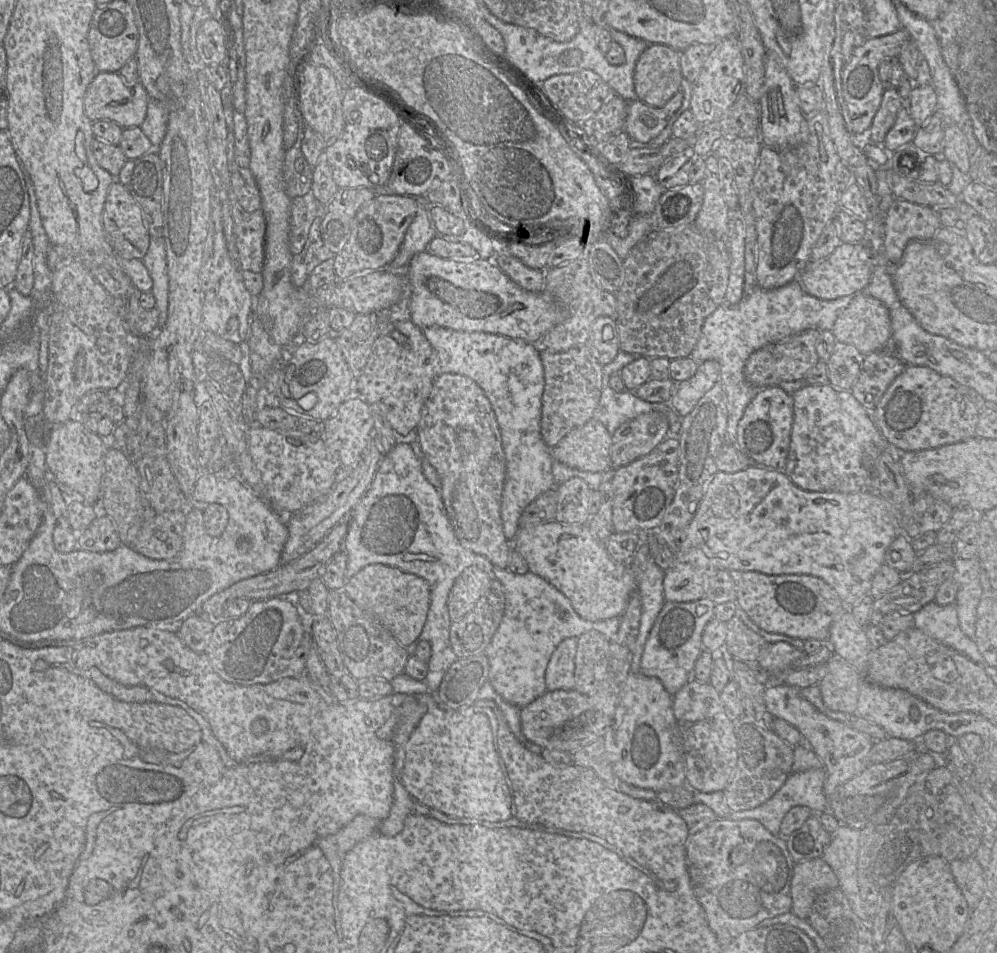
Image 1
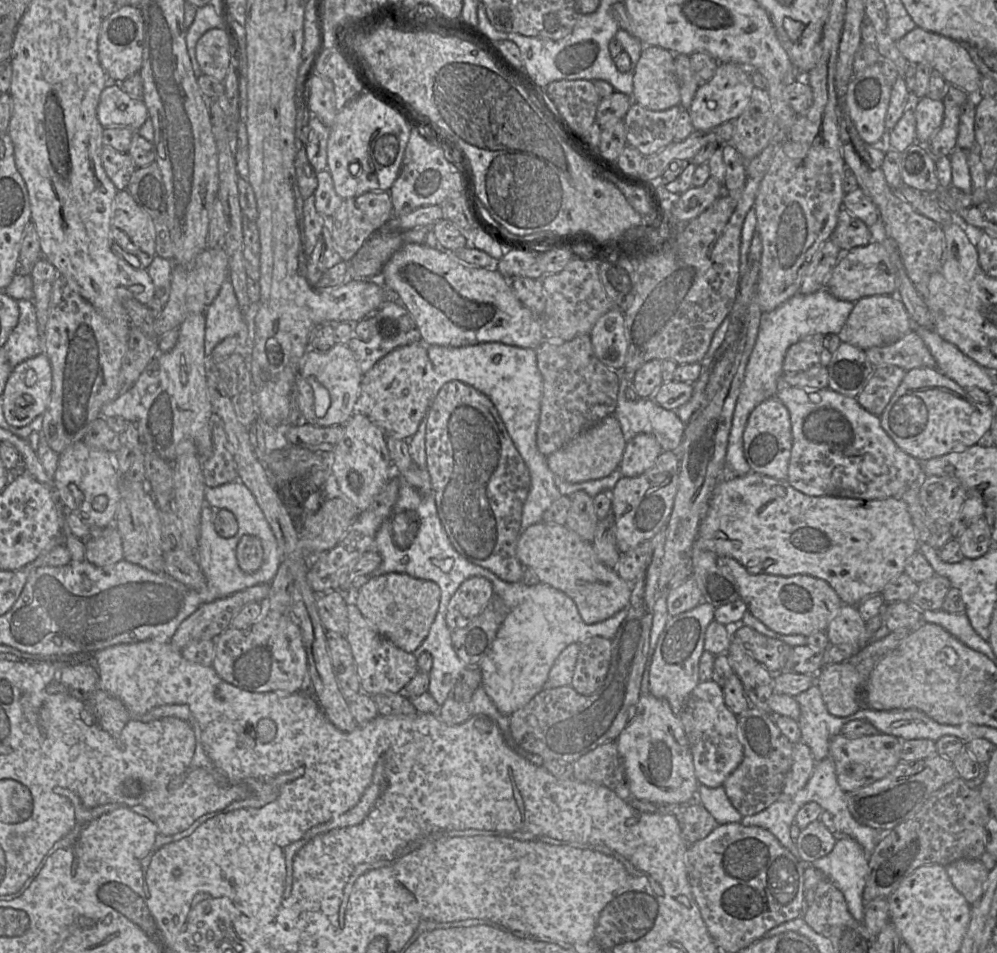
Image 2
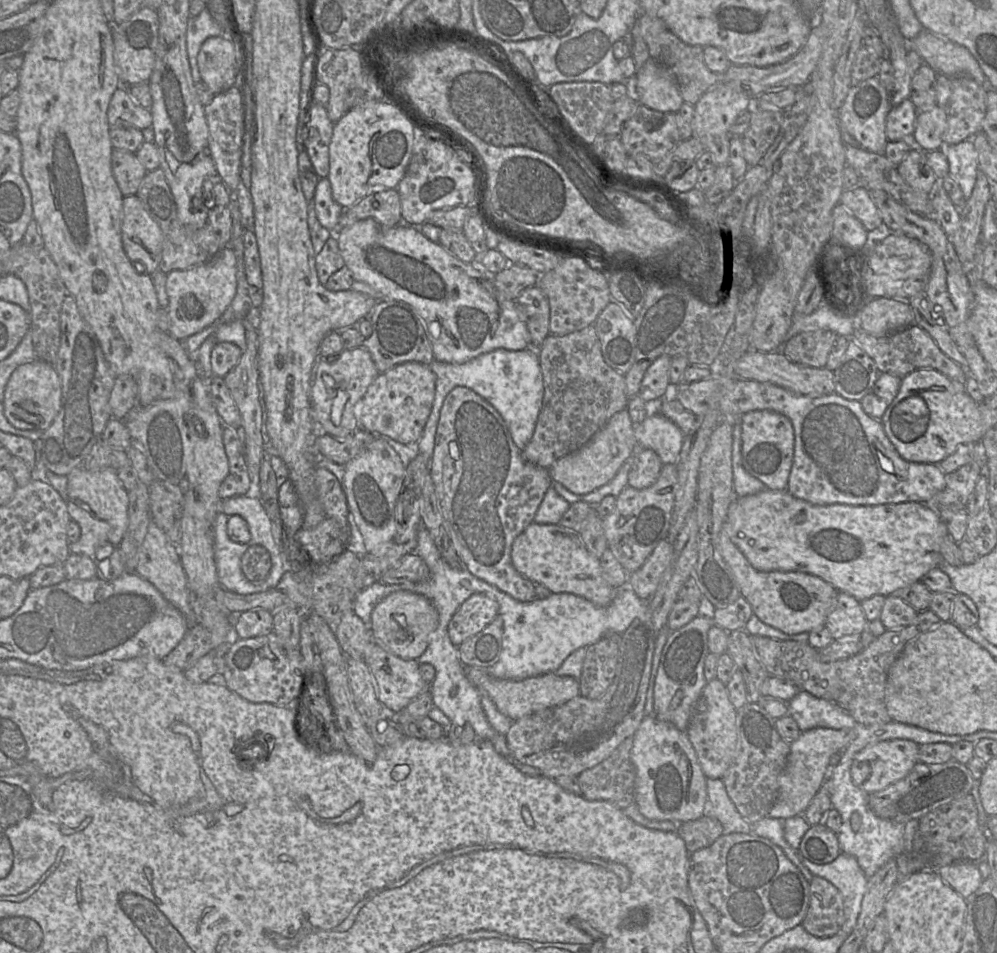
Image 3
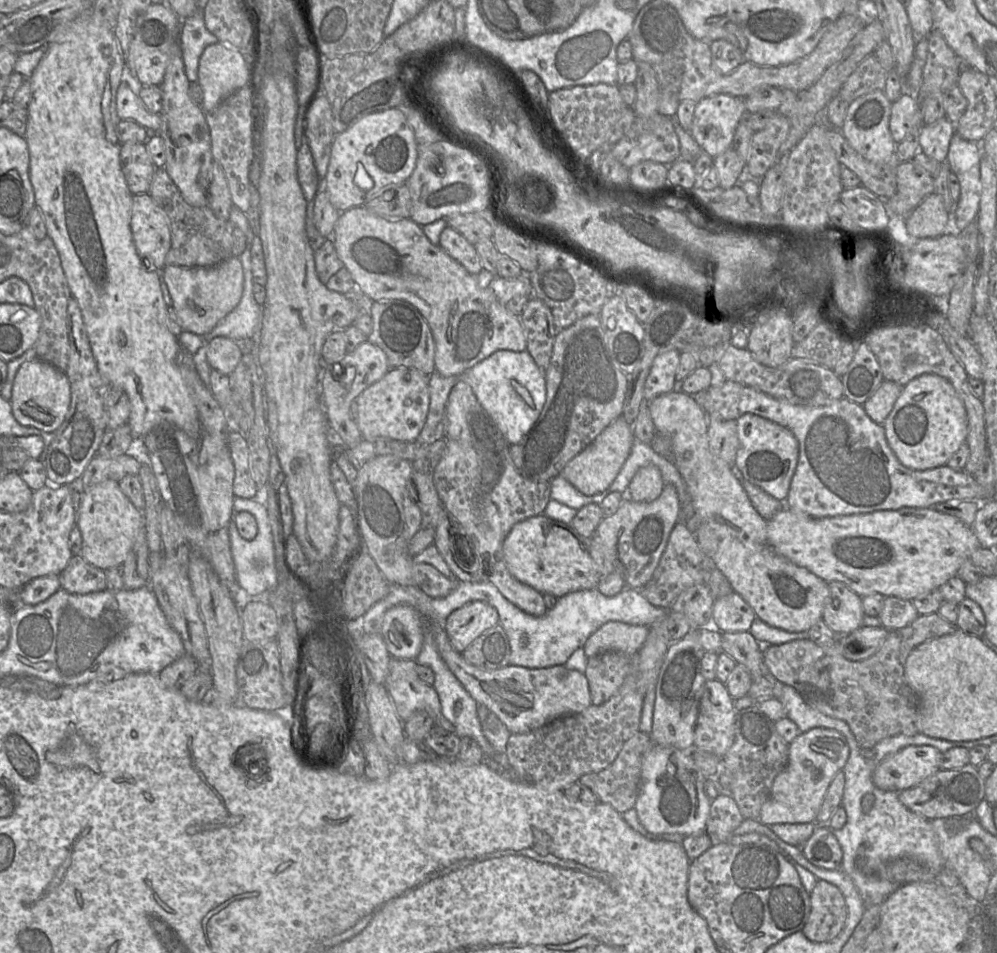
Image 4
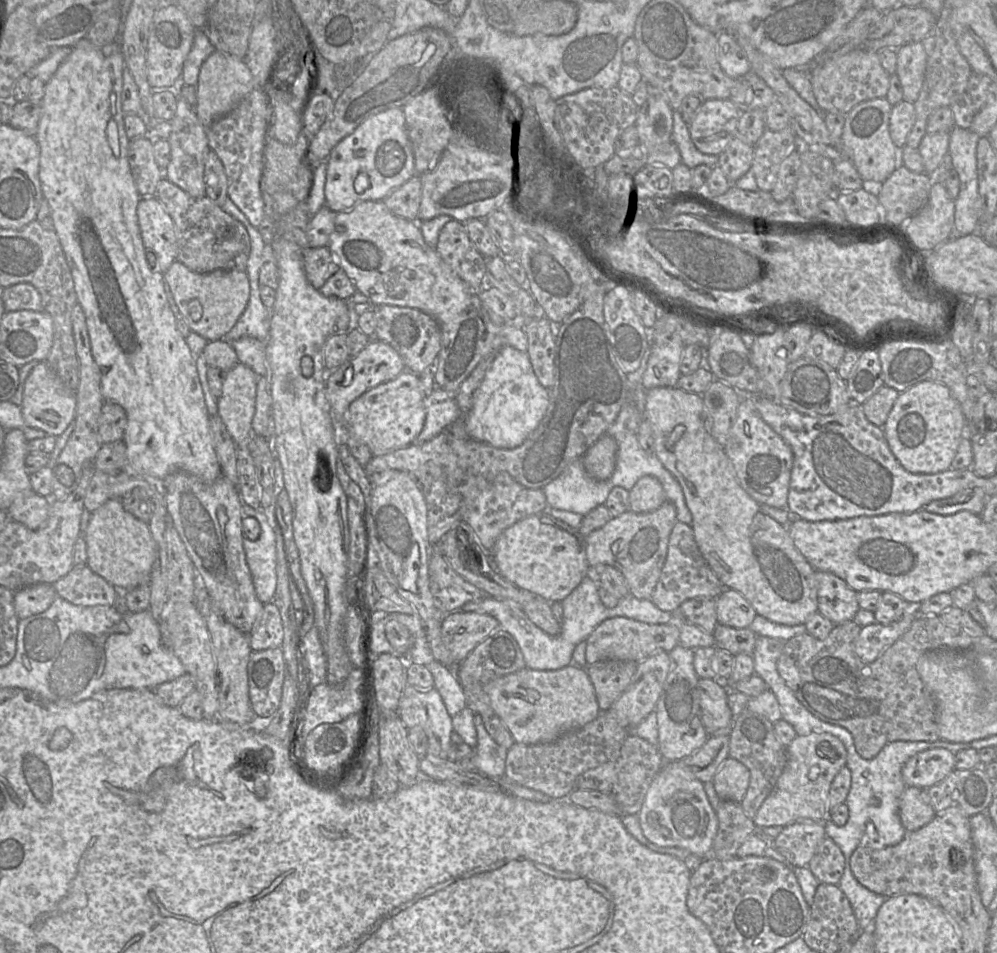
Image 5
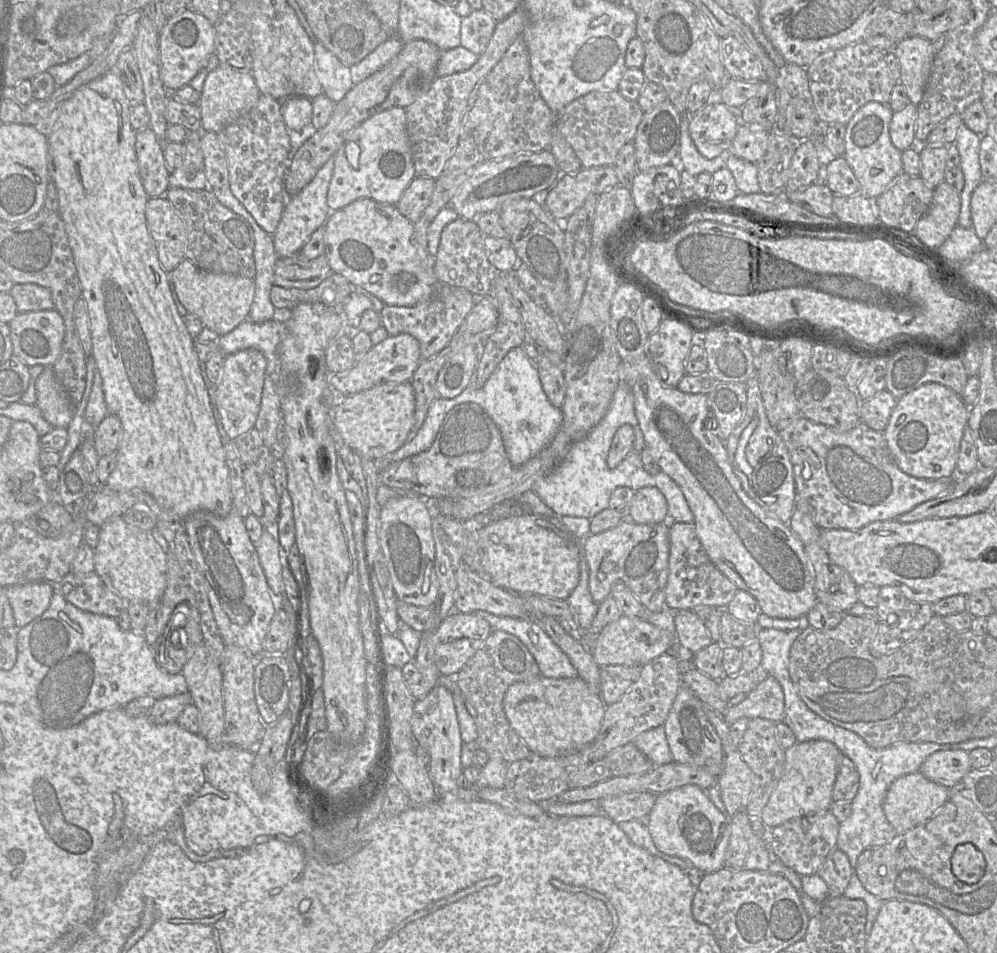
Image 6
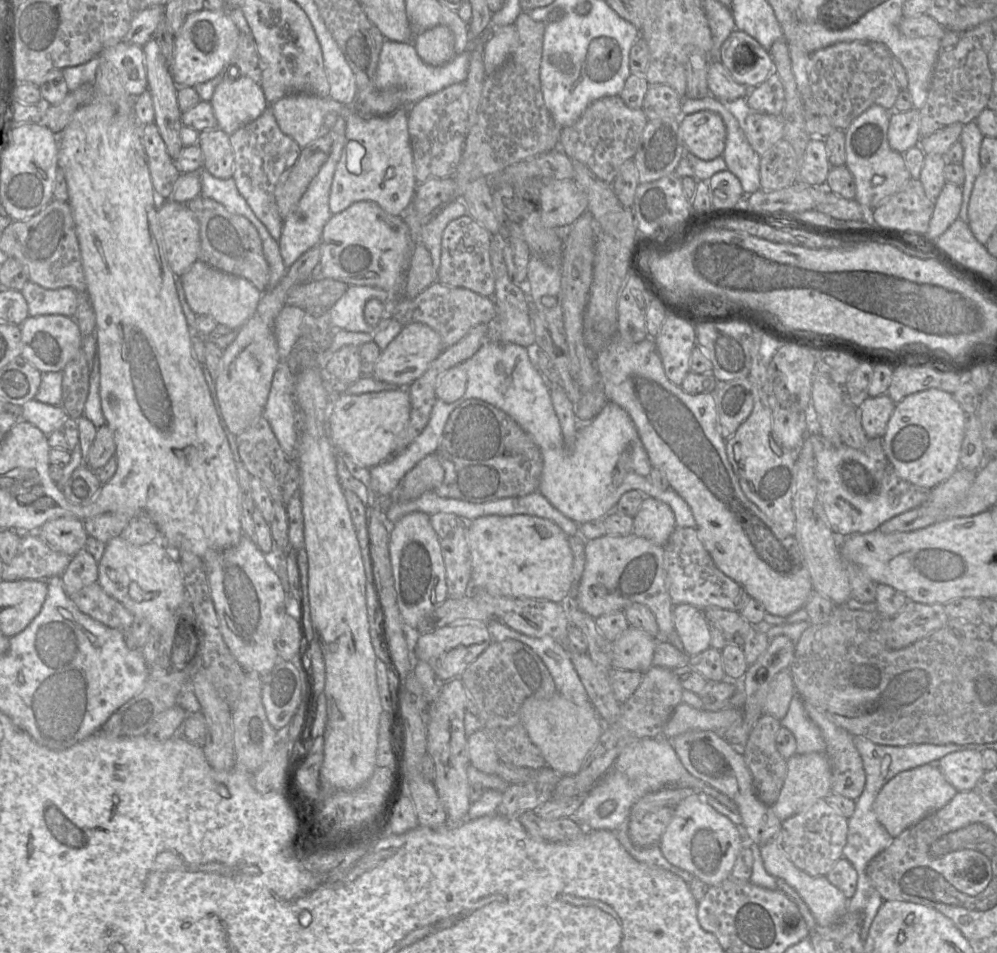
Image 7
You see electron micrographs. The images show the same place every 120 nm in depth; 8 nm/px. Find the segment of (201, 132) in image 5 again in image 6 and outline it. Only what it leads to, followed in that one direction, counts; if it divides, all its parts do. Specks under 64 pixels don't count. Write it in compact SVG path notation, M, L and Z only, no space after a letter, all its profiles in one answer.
M189 133L183 142L186 149L183 163L170 172L169 185L171 188L204 190L208 187L203 152L199 141L200 133Z

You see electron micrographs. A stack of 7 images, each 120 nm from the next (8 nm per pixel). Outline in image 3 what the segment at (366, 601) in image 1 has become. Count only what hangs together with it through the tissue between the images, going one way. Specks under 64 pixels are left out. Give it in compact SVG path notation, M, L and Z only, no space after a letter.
M399 590L387 595L375 606L369 628L374 640L387 652L416 660L426 650L438 622L439 614L431 600L409 590Z

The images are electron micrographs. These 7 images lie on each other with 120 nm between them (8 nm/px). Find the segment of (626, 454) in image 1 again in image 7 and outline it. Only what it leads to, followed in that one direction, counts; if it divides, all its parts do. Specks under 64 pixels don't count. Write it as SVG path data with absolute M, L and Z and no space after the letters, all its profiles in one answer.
M650 496L643 498L633 517L634 535L664 547L675 528L675 515L668 504Z

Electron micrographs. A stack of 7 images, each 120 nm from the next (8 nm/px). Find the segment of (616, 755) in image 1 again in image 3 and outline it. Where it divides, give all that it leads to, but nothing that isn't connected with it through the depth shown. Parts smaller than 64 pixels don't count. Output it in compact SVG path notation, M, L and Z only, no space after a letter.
M653 715L644 716L633 735L631 760L635 767L635 803L640 813L655 821L682 823L706 813L706 776L686 732Z

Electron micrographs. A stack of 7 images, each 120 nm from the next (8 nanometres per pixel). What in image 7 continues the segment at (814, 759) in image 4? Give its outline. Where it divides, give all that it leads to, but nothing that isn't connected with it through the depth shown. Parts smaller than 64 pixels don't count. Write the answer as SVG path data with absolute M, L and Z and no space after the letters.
M826 752L794 754L787 759L787 774L780 794L771 806L776 817L781 821L804 811L820 799L826 799L831 793L832 773Z

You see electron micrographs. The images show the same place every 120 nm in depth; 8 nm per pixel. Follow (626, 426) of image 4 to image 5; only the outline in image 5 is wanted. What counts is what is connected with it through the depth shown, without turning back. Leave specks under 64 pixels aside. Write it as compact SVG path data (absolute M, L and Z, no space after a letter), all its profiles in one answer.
M602 435L581 458L586 473L595 480L609 479L615 470L617 450L617 441Z

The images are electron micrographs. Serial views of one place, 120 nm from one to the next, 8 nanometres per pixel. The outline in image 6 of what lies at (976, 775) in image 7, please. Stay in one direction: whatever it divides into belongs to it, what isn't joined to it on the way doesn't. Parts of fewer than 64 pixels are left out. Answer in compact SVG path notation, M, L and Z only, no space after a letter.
M943 750L927 757L918 772L947 788L955 786L971 770L969 752Z

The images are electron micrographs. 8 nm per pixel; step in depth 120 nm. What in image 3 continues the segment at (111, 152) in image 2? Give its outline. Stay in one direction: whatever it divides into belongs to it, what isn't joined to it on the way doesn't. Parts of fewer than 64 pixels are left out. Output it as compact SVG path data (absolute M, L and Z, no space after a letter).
M113 149L111 155L113 176L123 196L136 195L147 170L135 153Z

